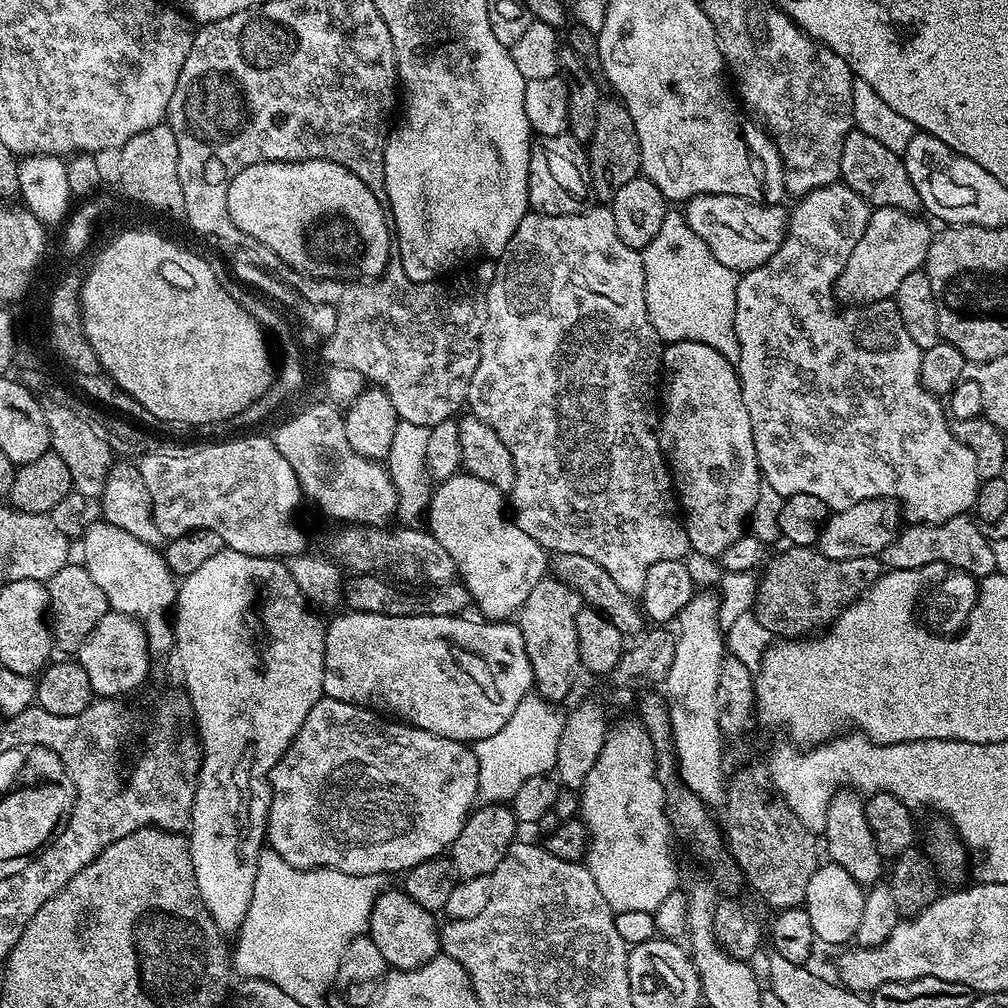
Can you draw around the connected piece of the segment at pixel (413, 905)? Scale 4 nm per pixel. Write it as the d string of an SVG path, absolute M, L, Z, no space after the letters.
M399 887L391 888L381 892L374 902L367 935L372 937L374 946L378 946L385 965L396 970L417 968L441 955L437 917L430 910L422 910L422 906L418 906L418 902L414 902L414 898L410 898Z

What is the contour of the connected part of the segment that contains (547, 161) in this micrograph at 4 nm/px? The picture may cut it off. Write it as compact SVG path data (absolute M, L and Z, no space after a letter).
M536 136L528 171L529 209L543 216L573 216L584 212L593 199L592 175L585 145L573 136Z

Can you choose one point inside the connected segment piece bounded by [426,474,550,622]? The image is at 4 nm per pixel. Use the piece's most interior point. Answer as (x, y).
(499, 564)

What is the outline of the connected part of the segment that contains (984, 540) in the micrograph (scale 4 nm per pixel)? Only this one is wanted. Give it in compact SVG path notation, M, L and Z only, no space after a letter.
M968 514L955 516L937 524L909 523L901 527L894 542L890 542L890 546L880 552L878 559L888 570L914 570L930 562L942 562L952 568L961 568L977 578L990 576L996 571L994 550L985 529Z

